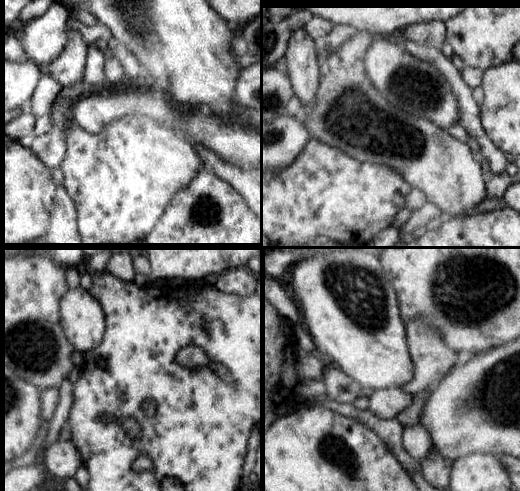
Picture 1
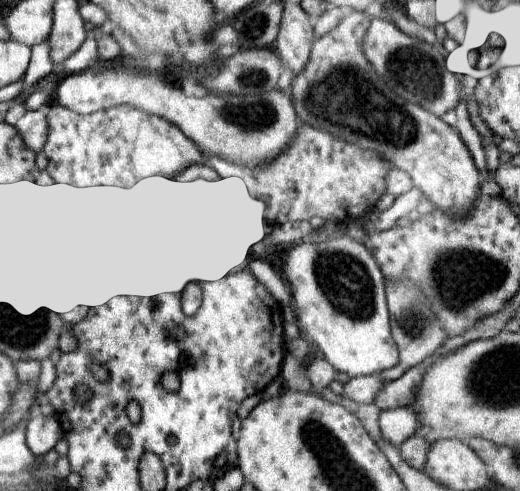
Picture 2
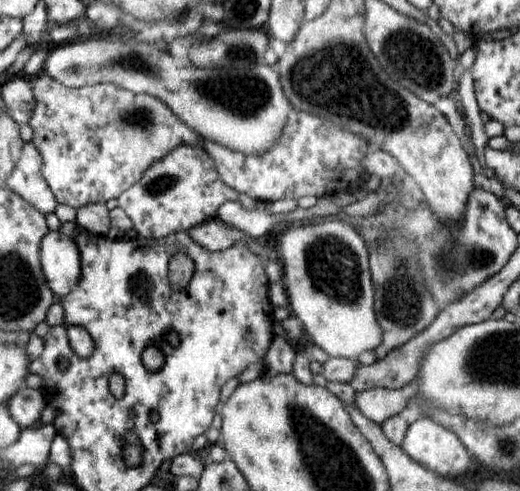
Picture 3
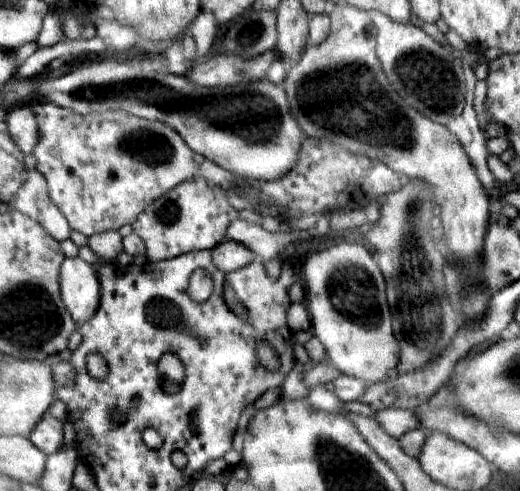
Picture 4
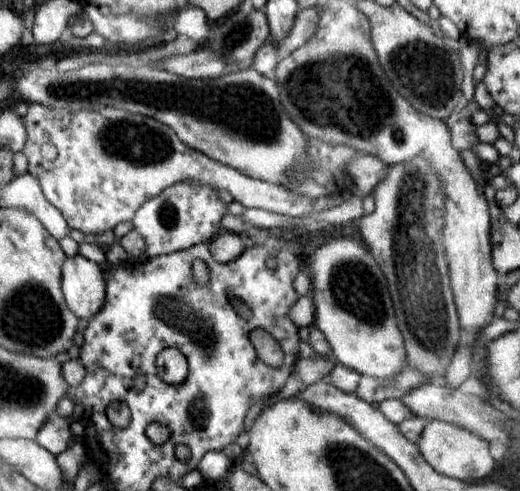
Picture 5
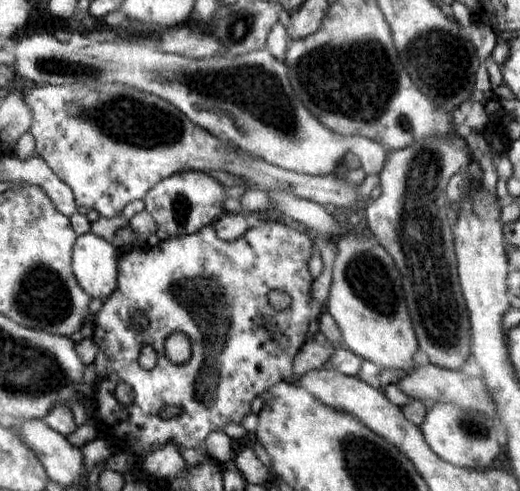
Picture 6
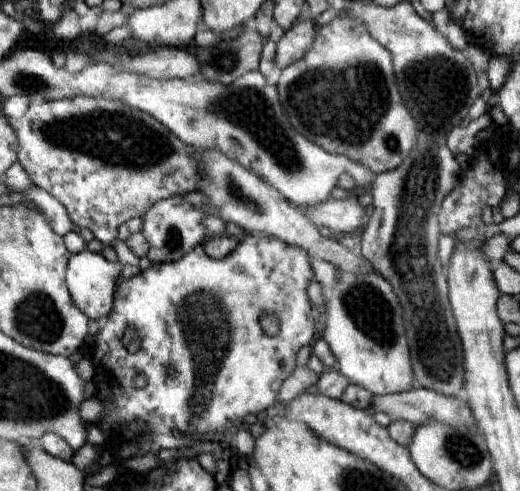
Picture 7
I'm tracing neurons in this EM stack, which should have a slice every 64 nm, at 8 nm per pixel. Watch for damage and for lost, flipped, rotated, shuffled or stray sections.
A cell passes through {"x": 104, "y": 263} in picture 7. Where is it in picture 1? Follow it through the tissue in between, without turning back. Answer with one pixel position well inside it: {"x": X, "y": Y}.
{"x": 84, "y": 322}

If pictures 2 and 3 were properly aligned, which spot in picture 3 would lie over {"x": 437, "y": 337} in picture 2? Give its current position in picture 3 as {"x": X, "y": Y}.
{"x": 421, "y": 320}

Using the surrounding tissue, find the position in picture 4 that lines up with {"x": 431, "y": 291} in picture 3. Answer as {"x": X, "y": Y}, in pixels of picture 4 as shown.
{"x": 446, "y": 308}

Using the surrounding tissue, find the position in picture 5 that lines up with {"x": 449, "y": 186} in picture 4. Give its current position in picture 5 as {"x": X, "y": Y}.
{"x": 445, "y": 175}

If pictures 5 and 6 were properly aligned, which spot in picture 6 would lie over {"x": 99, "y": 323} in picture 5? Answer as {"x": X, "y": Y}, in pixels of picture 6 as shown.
{"x": 107, "y": 304}

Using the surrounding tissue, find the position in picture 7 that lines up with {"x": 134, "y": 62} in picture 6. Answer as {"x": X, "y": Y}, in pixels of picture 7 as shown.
{"x": 128, "y": 84}

